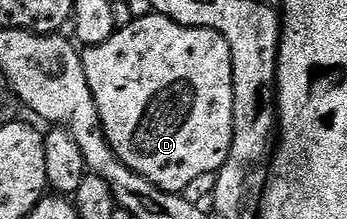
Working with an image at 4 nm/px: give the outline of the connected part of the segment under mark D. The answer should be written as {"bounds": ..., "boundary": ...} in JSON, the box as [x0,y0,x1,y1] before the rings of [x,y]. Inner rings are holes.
{"bounds":[81,16,233,194],"boundary":[[[166,16],[150,17],[145,60],[133,60],[132,42],[125,34],[115,34],[107,42],[86,47],[81,61],[115,154],[135,174],[143,174],[163,190],[181,194],[196,180],[220,172],[229,157],[233,141],[233,51],[227,46],[227,38],[215,30],[188,28]]]}

